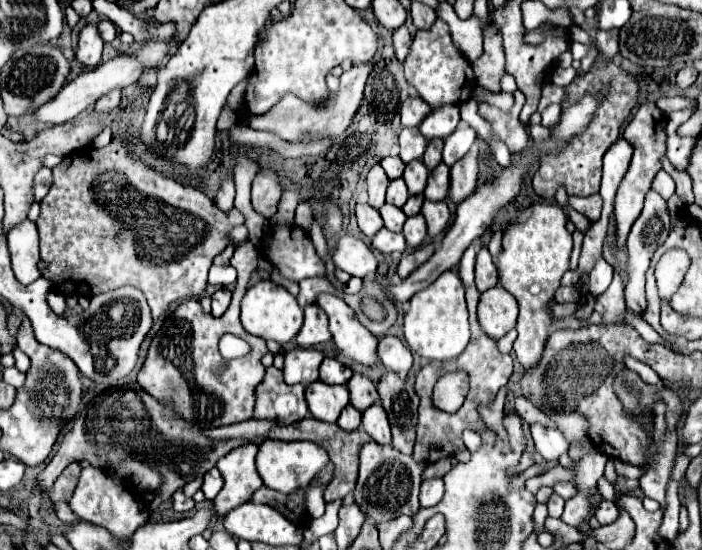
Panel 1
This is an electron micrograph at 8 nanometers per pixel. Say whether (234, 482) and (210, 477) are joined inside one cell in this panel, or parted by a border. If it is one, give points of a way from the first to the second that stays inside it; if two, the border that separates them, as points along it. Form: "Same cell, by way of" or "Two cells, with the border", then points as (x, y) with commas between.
Two cells, with the border (212, 501), (215, 499), (215, 496), (219, 494), (221, 488), (223, 488), (224, 486), (223, 476), (221, 476), (219, 469), (216, 467)

